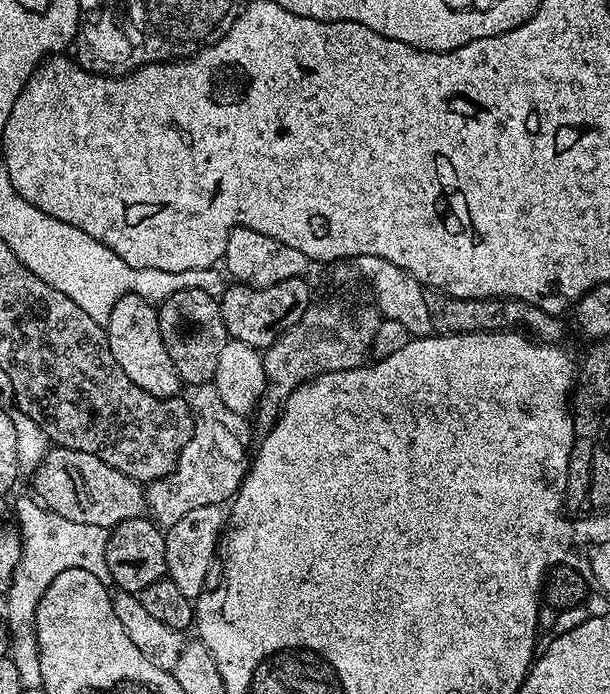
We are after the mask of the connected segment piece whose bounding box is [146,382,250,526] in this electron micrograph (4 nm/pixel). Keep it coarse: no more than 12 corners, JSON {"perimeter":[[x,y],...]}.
{"perimeter":[[212,382],[190,396],[194,430],[146,488],[167,526],[227,505],[248,475],[248,424]]}

